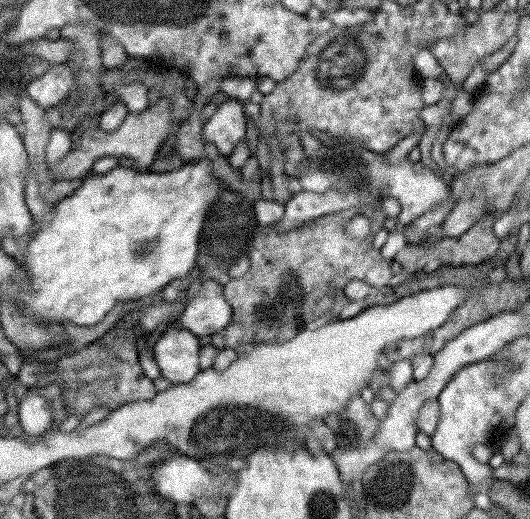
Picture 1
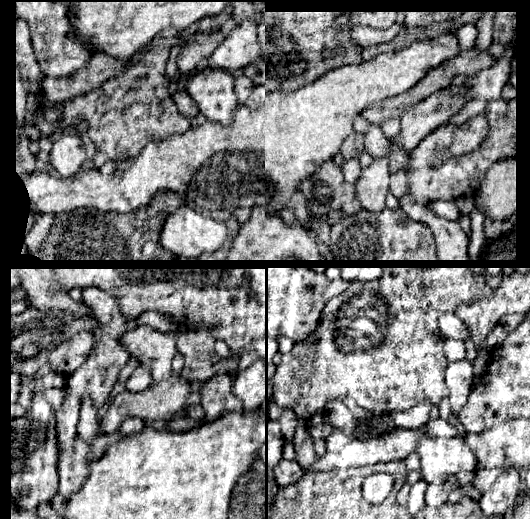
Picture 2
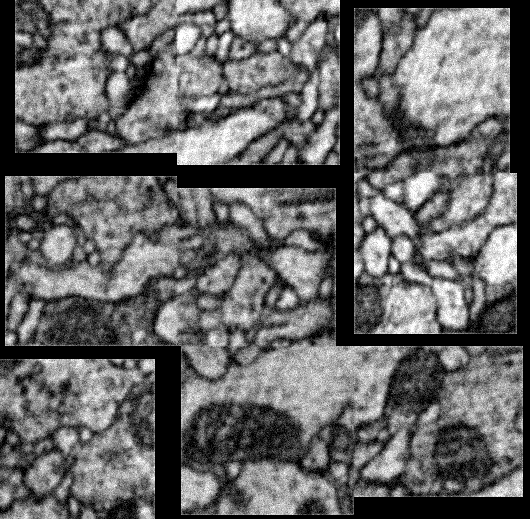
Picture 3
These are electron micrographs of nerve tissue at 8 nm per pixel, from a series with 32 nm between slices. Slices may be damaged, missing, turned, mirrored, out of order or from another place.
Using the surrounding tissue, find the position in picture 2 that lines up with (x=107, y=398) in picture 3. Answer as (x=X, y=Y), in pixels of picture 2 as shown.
(x=308, y=306)

